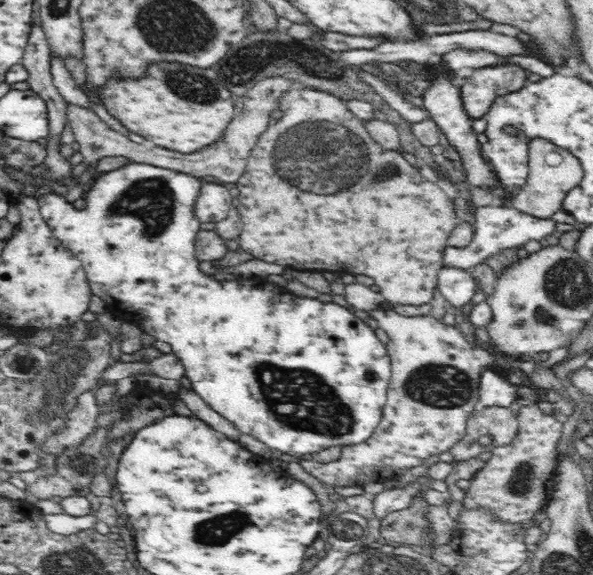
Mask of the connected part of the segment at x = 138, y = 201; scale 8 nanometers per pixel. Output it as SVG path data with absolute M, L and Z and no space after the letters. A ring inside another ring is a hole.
M130 161L118 170L104 173L98 179L94 178L84 193L86 206L82 206L82 210L78 210L78 206L73 206L66 201L65 197L58 196L54 192L38 199L38 202L40 213L51 229L52 235L81 260L90 290L106 303L107 312L121 321L136 323L146 340L168 342L174 355L182 361L192 390L198 393L212 410L222 414L232 424L236 424L240 432L256 436L268 448L296 456L292 458L295 460L332 446L344 448L368 440L382 418L391 377L391 358L385 345L376 337L374 330L364 323L364 320L358 318L354 312L333 302L324 304L315 298L300 297L287 291L280 292L283 289L278 285L271 286L266 282L264 284L256 282L256 286L251 286L251 284L239 284L236 280L216 281L212 276L204 275L198 267L199 260L195 257L196 238L198 232L201 231L201 221L196 219L194 208L200 189L200 180L194 175Z

